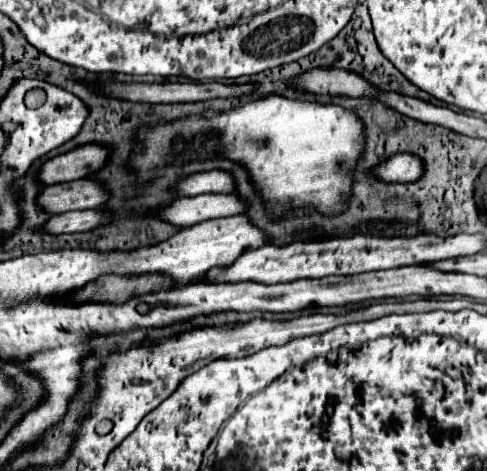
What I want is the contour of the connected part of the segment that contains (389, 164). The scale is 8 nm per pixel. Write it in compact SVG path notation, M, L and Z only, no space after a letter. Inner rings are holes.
M409 153L393 155L389 161L381 163L375 171L383 181L397 181L397 183L409 183L417 181L423 173L423 161L419 157L413 157Z

